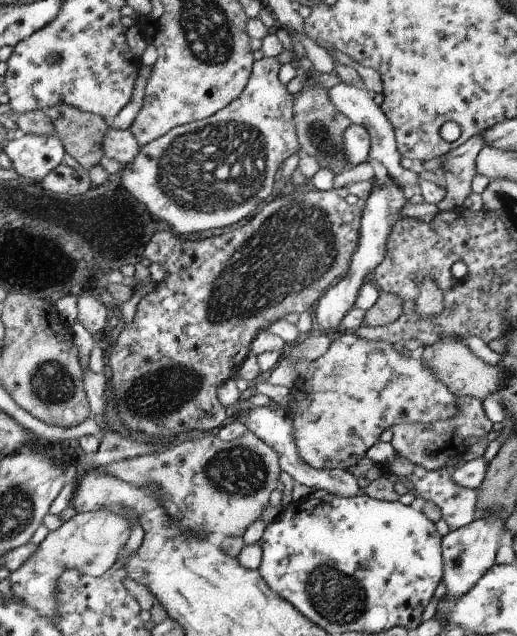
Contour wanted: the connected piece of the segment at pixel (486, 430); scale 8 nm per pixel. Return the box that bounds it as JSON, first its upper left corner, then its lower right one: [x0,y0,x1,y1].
[391,396,493,471]

